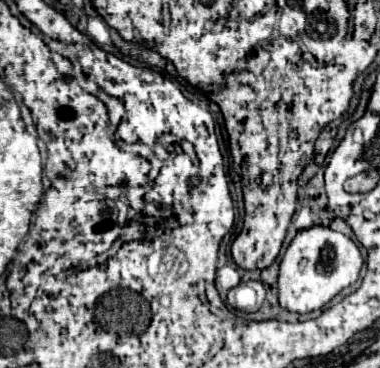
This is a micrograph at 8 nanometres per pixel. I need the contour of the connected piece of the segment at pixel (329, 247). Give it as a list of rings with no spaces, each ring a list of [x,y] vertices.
[[[313,226],[309,230],[297,232],[279,266],[281,308],[307,314],[323,308],[333,296],[337,296],[347,286],[355,284],[355,280],[359,278],[359,270],[363,266],[363,258],[357,244],[345,234],[323,226]]]

